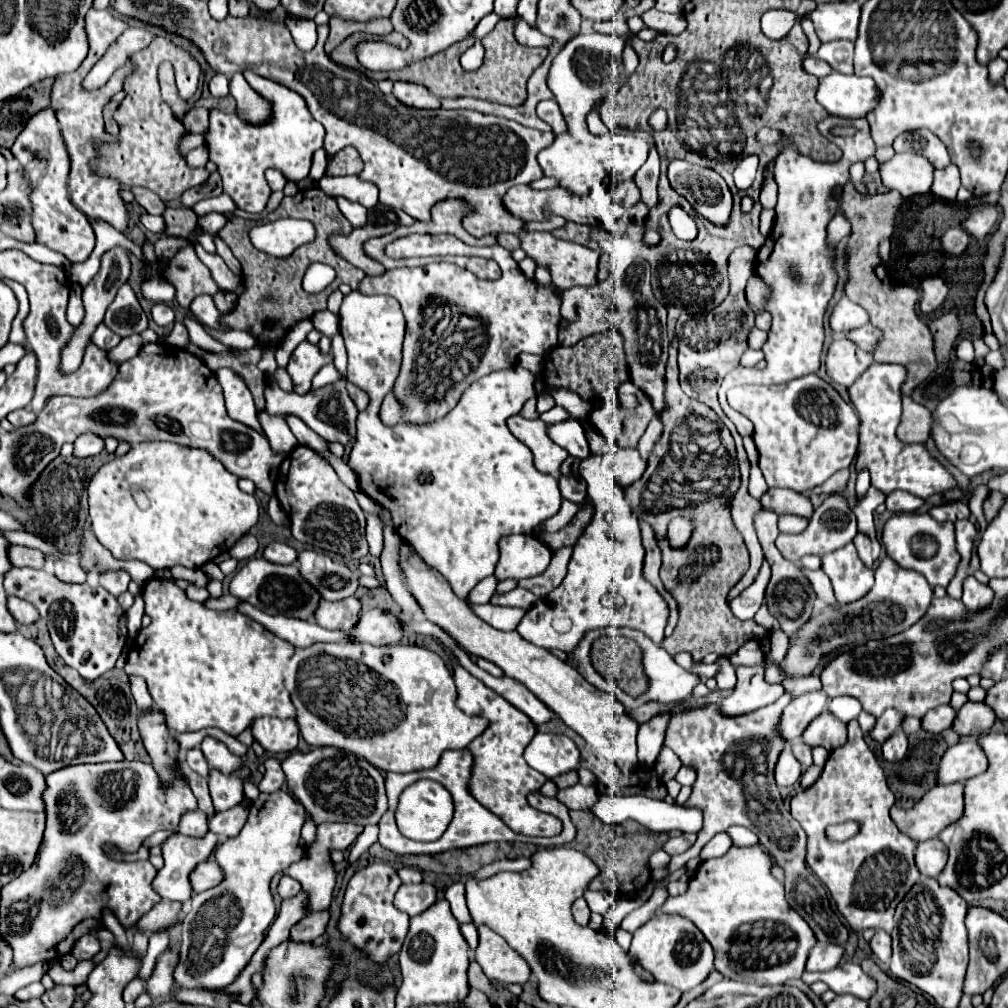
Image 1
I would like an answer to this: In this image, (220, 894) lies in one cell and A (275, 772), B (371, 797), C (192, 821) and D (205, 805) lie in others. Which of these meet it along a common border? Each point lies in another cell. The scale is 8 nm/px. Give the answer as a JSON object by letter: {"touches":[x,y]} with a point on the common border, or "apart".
{"A":{"touches":[270,792]},"B":{"touches":[297,800]},"C":"apart","D":"apart"}

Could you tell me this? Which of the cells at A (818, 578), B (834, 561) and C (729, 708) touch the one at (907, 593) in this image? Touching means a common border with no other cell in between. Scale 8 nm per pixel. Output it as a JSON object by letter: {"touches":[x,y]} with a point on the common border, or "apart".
{"A":{"touches":[829,603]},"B":{"touches":[864,594]},"C":{"touches":[772,683]}}

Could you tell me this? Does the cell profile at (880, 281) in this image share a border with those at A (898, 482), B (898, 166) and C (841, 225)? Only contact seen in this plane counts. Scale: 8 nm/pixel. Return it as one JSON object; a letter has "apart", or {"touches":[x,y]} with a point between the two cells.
{"A":{"touches":[901,366]},"B":{"touches":[898,193]},"C":{"touches":[847,220]}}

